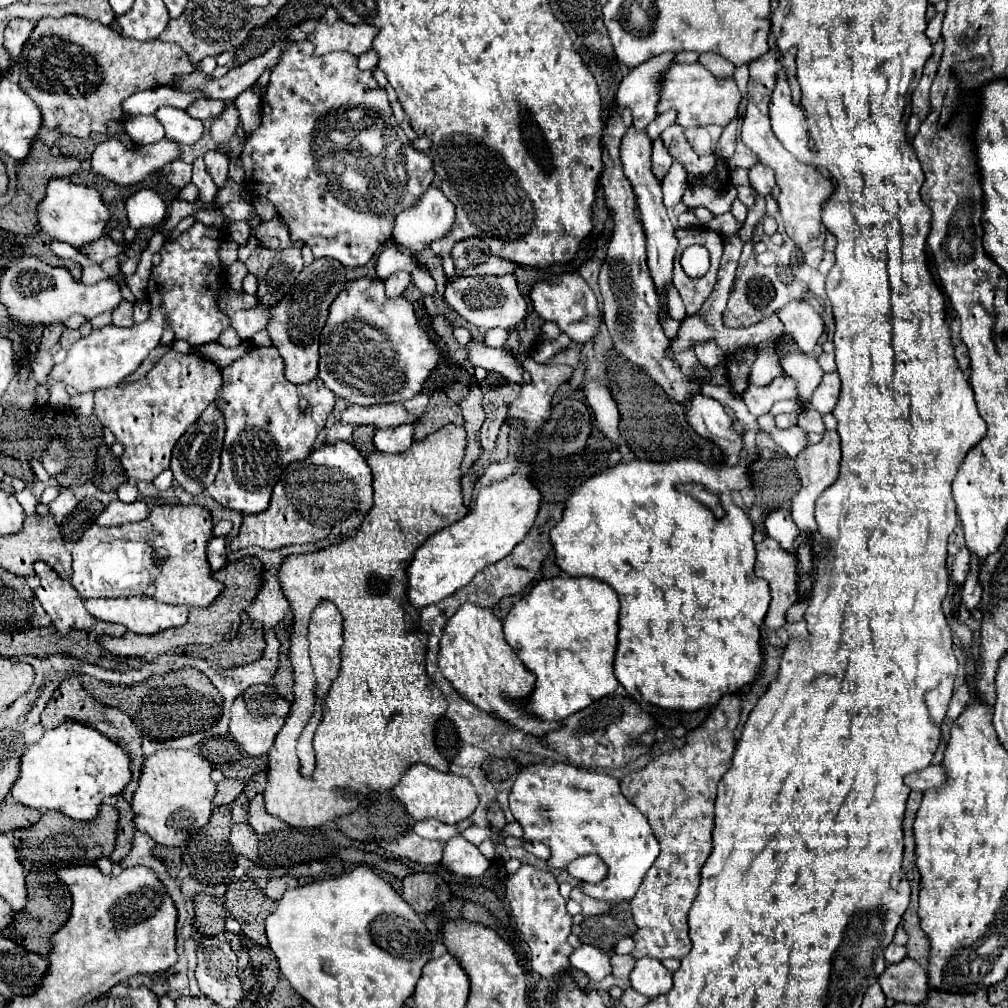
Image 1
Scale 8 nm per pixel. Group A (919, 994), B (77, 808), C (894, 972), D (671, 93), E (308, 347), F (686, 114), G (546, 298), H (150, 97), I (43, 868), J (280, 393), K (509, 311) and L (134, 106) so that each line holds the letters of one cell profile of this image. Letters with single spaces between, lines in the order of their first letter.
A C
B
D F
E
G
H L
I
J
K

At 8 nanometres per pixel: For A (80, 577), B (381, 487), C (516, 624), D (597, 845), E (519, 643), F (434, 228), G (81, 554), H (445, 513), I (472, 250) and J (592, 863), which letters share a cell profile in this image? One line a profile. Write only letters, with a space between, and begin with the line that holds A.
A G
B H
C E
D
F
I
J

